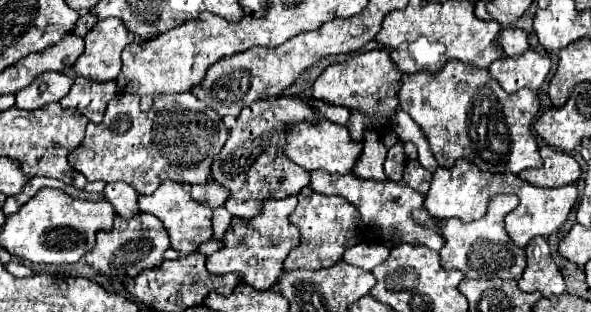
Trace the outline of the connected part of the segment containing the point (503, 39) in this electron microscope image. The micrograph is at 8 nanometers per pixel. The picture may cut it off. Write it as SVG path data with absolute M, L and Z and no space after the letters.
M504 28L498 34L496 42L504 50L504 56L518 56L520 52L528 50L528 36L524 30L518 28Z

